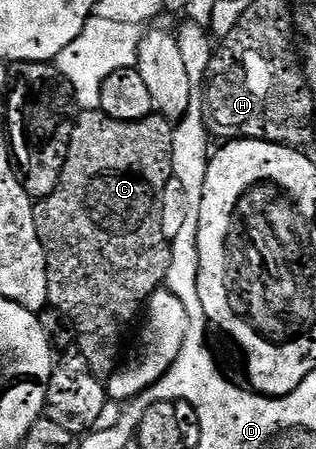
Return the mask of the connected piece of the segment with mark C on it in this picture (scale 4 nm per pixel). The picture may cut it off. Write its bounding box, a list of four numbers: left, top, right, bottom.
[35,111,173,379]

